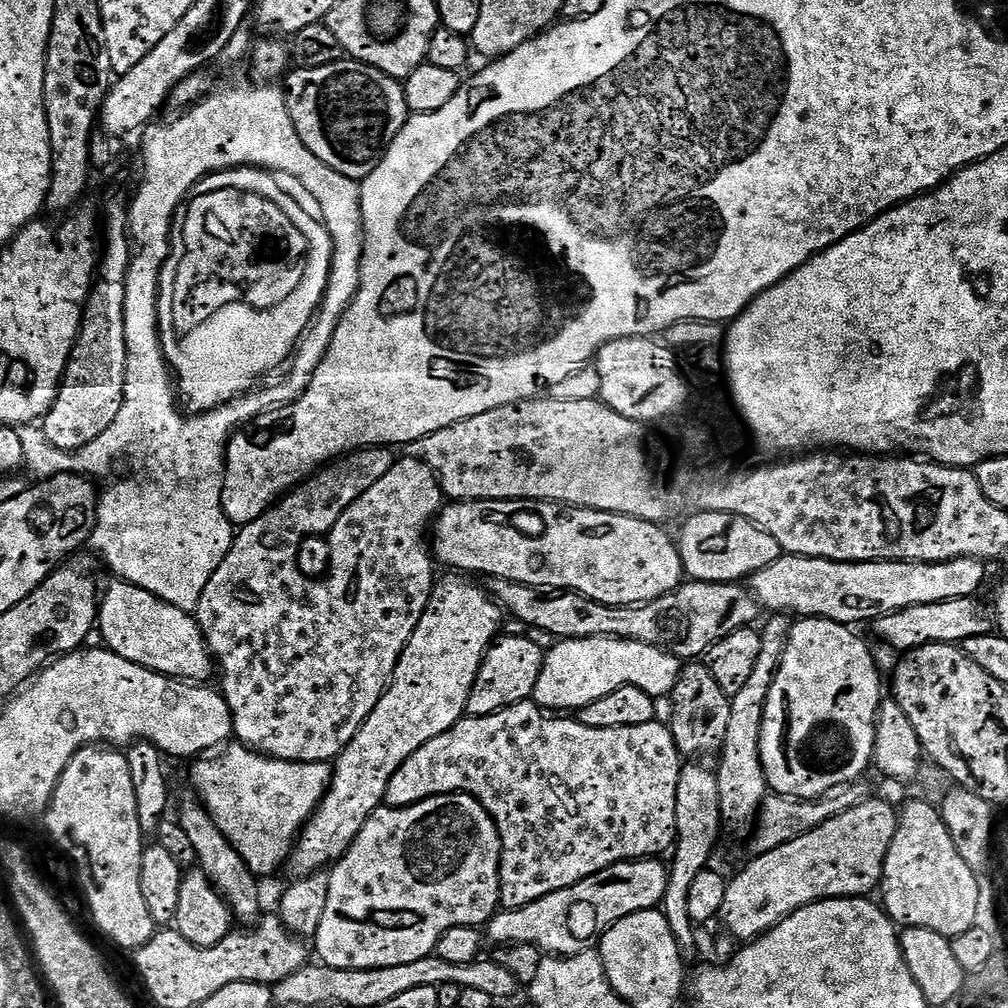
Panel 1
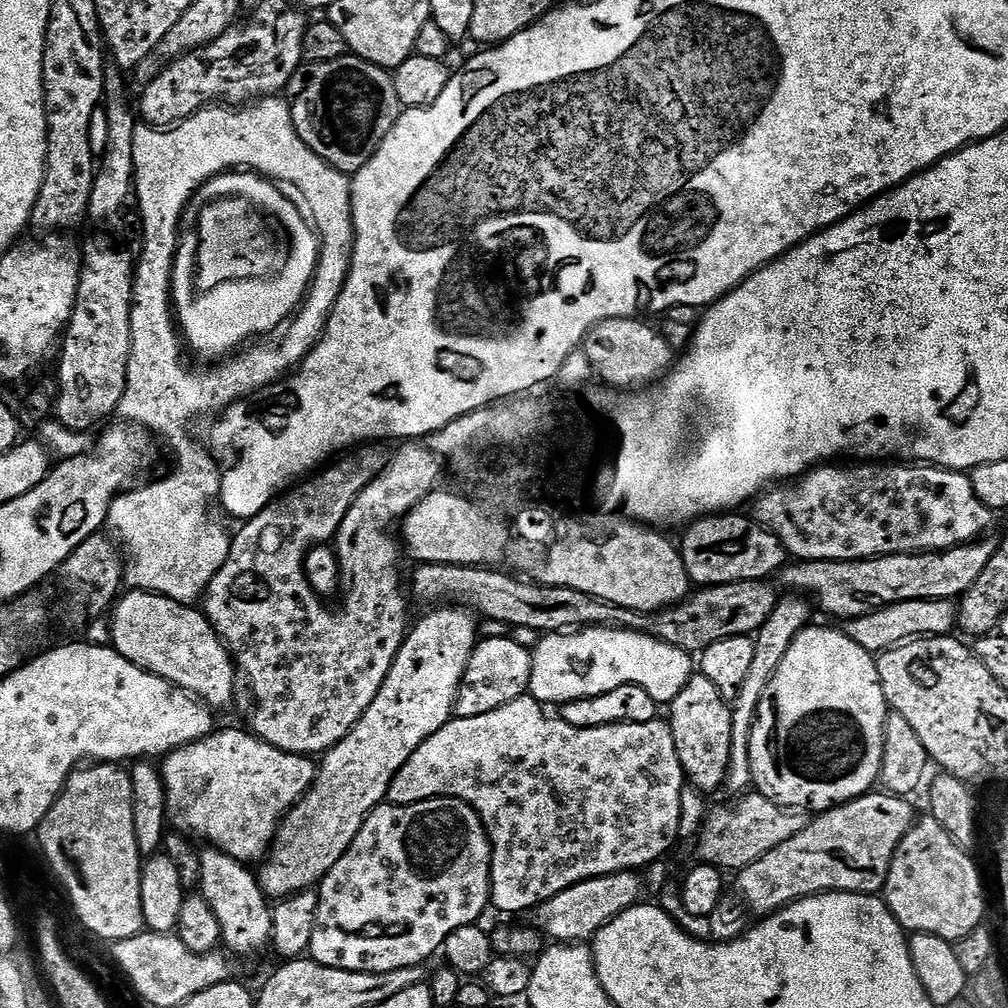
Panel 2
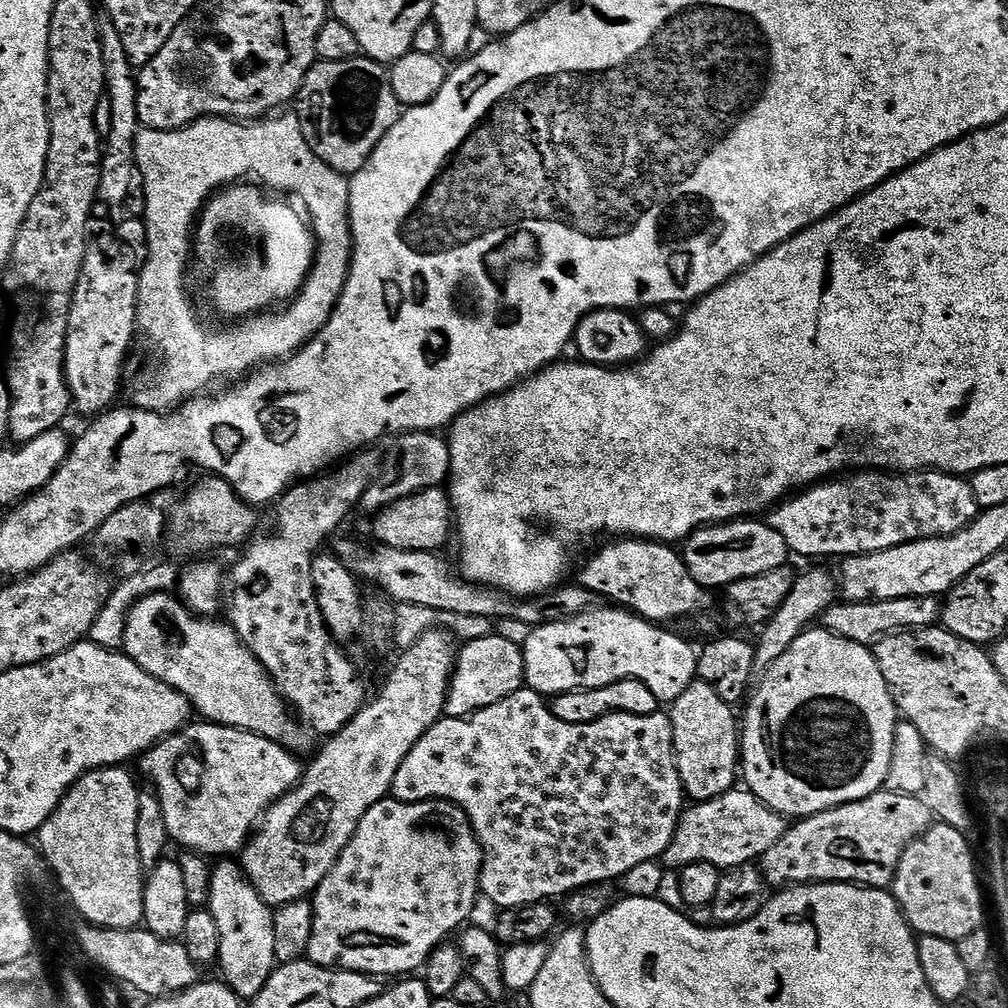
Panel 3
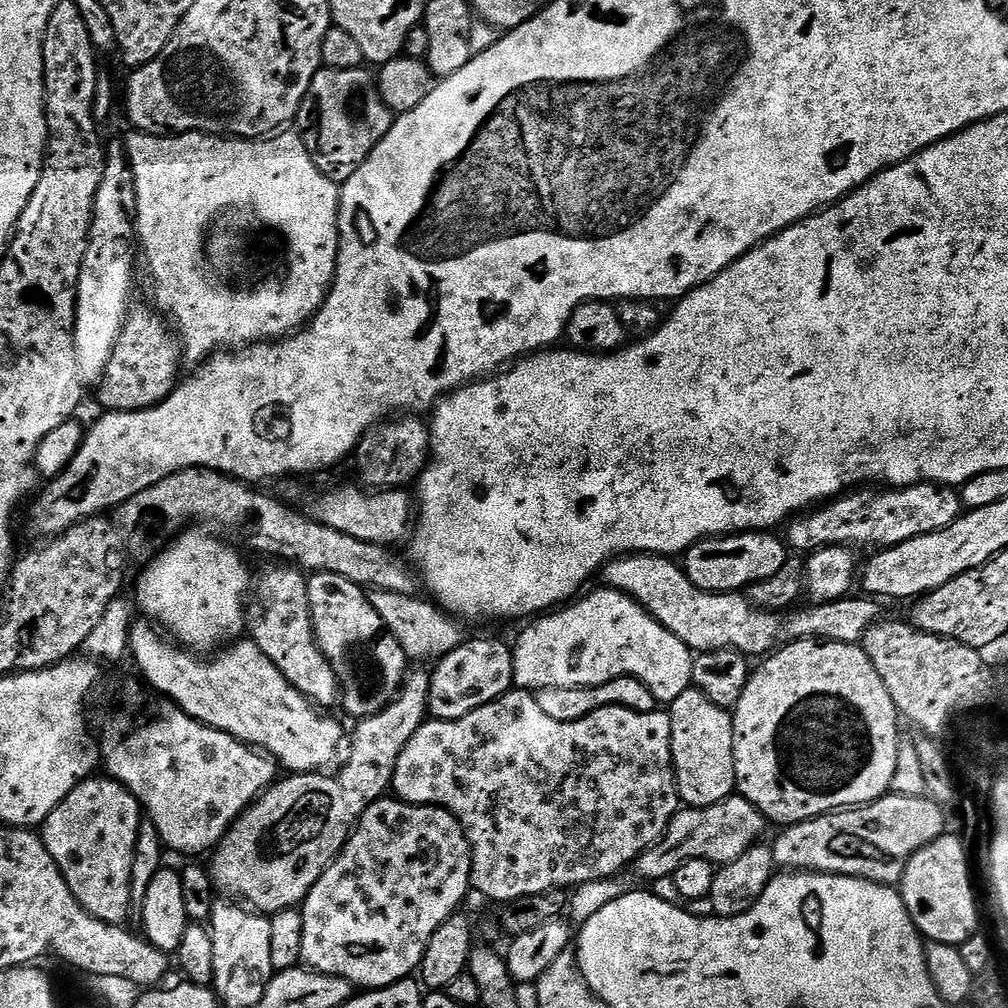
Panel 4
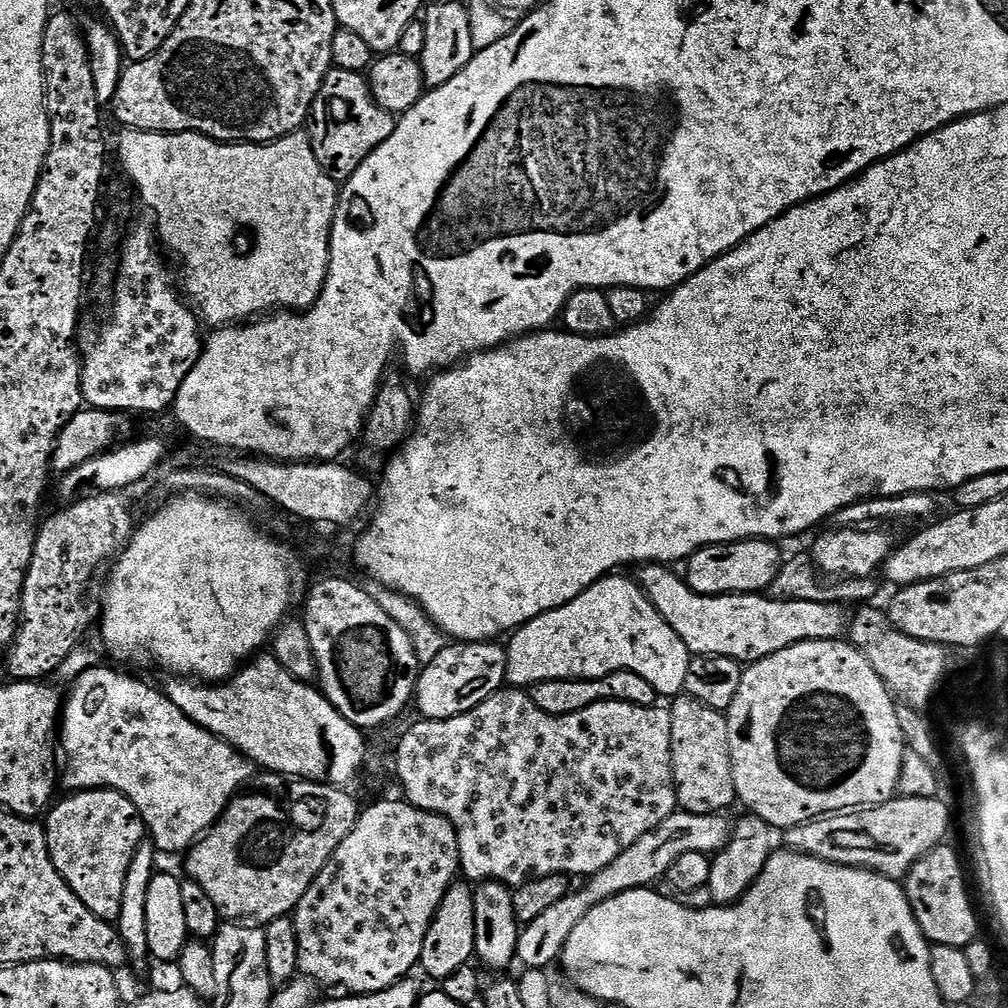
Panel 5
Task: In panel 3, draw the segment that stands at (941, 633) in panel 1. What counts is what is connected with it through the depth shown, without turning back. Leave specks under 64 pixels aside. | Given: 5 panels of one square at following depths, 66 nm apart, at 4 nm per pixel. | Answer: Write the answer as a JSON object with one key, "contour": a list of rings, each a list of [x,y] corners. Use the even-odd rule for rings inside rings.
{"contour":[[[911,596],[893,600],[873,600],[870,604],[837,602],[825,610],[822,626],[827,632],[850,642],[875,646],[885,636],[895,636],[897,632],[931,628],[941,619],[942,604],[935,596]]]}

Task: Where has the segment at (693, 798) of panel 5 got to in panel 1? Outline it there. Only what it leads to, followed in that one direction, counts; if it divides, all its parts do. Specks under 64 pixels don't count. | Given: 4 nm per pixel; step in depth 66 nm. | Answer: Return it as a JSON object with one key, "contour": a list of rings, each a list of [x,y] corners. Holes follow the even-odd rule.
{"contour":[[[685,663],[680,669],[680,676],[676,679],[676,686],[670,696],[671,699],[676,699],[670,727],[681,757],[692,762],[704,762],[707,761],[707,756],[715,757],[719,754],[726,738],[726,726],[730,723],[732,701],[724,693],[722,686],[714,682],[714,674],[710,674],[707,663]]]}

